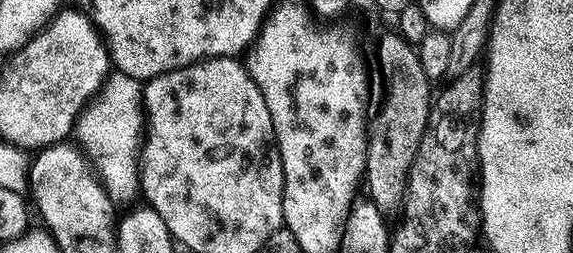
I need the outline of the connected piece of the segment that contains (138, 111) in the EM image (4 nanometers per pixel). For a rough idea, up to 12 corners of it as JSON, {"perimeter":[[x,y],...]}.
{"perimeter":[[114,73],[76,120],[111,200],[140,195],[144,87]]}

